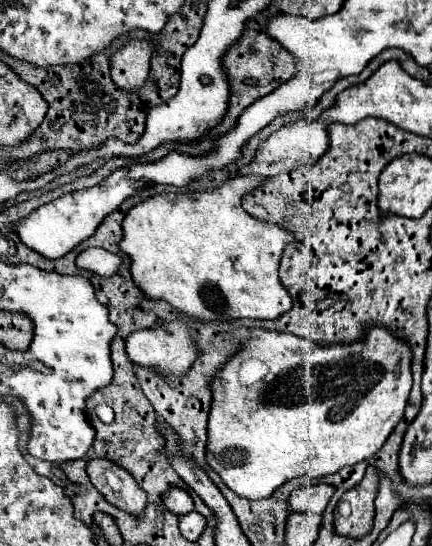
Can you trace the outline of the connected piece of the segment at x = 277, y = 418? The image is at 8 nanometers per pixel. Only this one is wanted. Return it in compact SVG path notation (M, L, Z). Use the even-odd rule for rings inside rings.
M368 324L366 326L366 334L356 340L356 342L344 342L344 344L316 344L312 340L294 336L290 332L278 332L278 330L264 330L264 328L238 328L236 336L240 338L240 348L234 356L228 358L228 362L214 374L212 382L210 382L210 390L212 390L212 402L210 402L210 414L208 414L208 444L206 444L206 462L210 464L210 468L214 468L224 484L234 490L238 496L242 498L250 498L250 500L262 500L274 494L276 488L280 488L282 484L286 484L292 478L322 478L328 474L334 474L346 466L352 466L356 462L368 460L372 458L382 444L386 442L386 438L392 434L392 430L398 426L398 422L404 416L404 408L410 396L410 388L412 388L412 350L410 344L402 338L398 338L394 332L390 332L388 326L382 324Z

